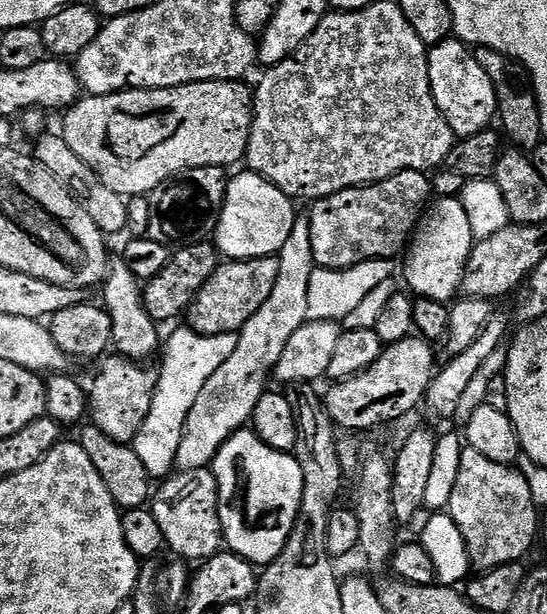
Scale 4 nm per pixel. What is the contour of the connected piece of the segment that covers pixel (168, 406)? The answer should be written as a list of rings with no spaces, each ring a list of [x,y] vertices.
[[[189,328],[178,330],[171,338],[165,339],[152,412],[148,412],[144,428],[140,428],[132,443],[136,456],[140,456],[144,468],[148,468],[151,479],[165,479],[175,469],[176,448],[180,448],[184,420],[188,420],[188,412],[192,412],[192,404],[196,404],[196,396],[200,396],[204,384],[208,384],[212,372],[216,372],[232,352],[236,352],[237,343],[237,334],[198,334]]]

